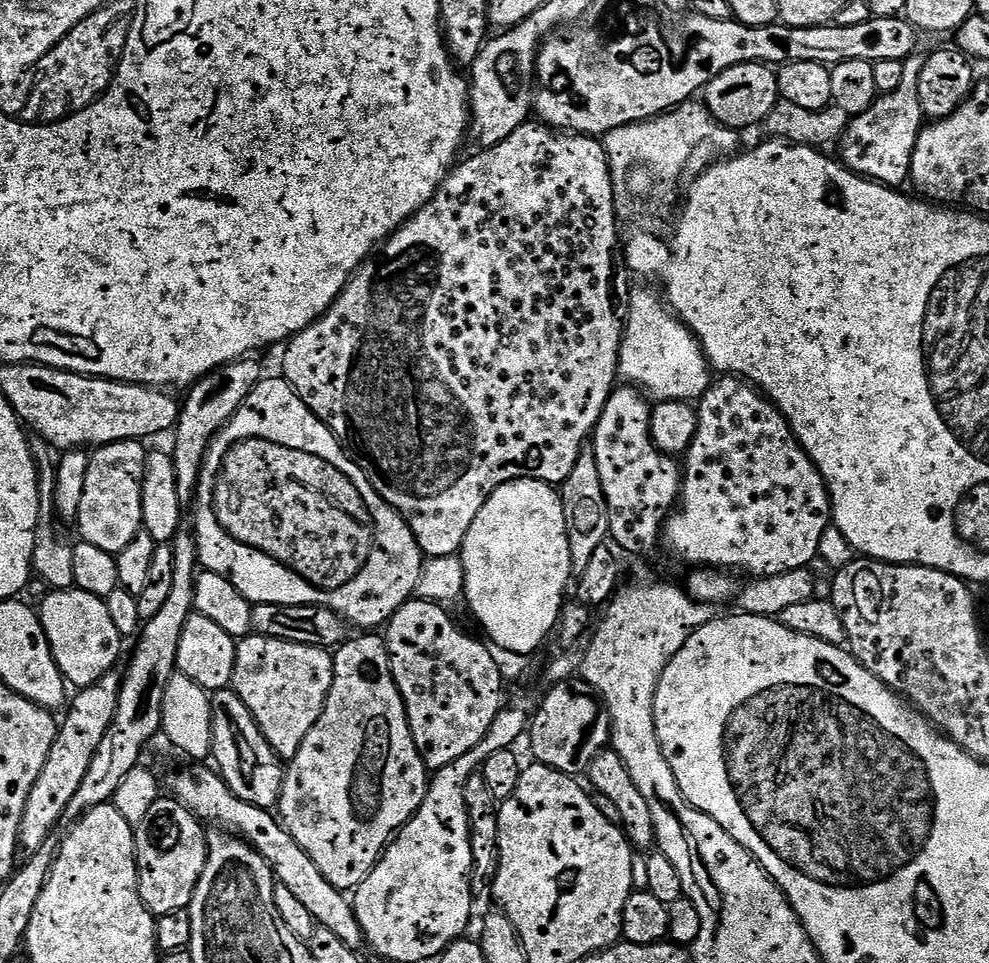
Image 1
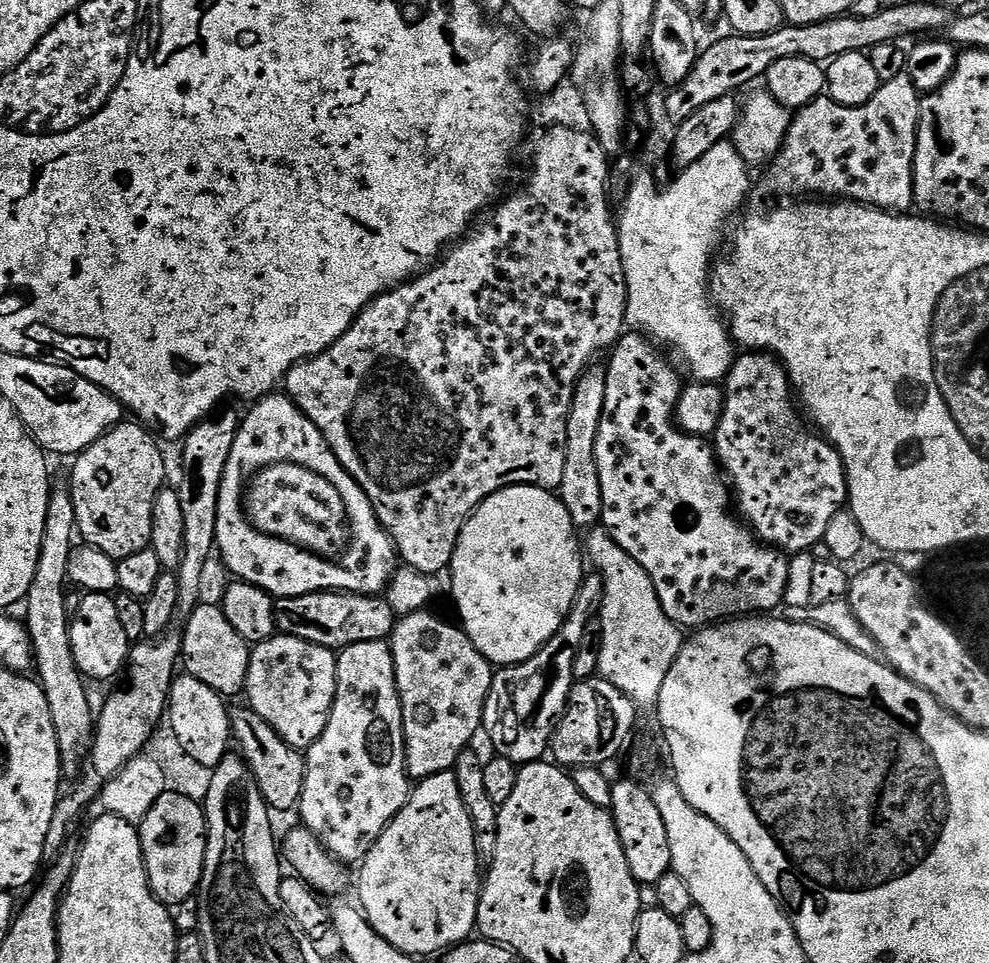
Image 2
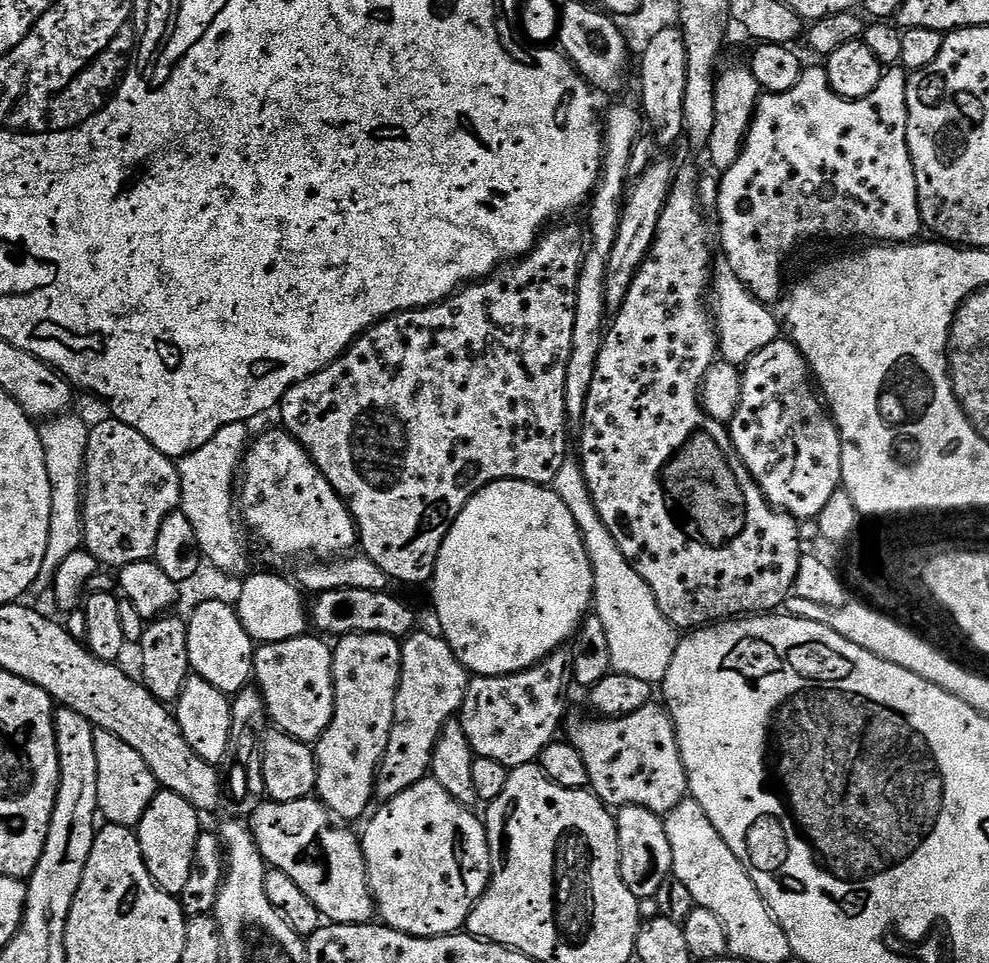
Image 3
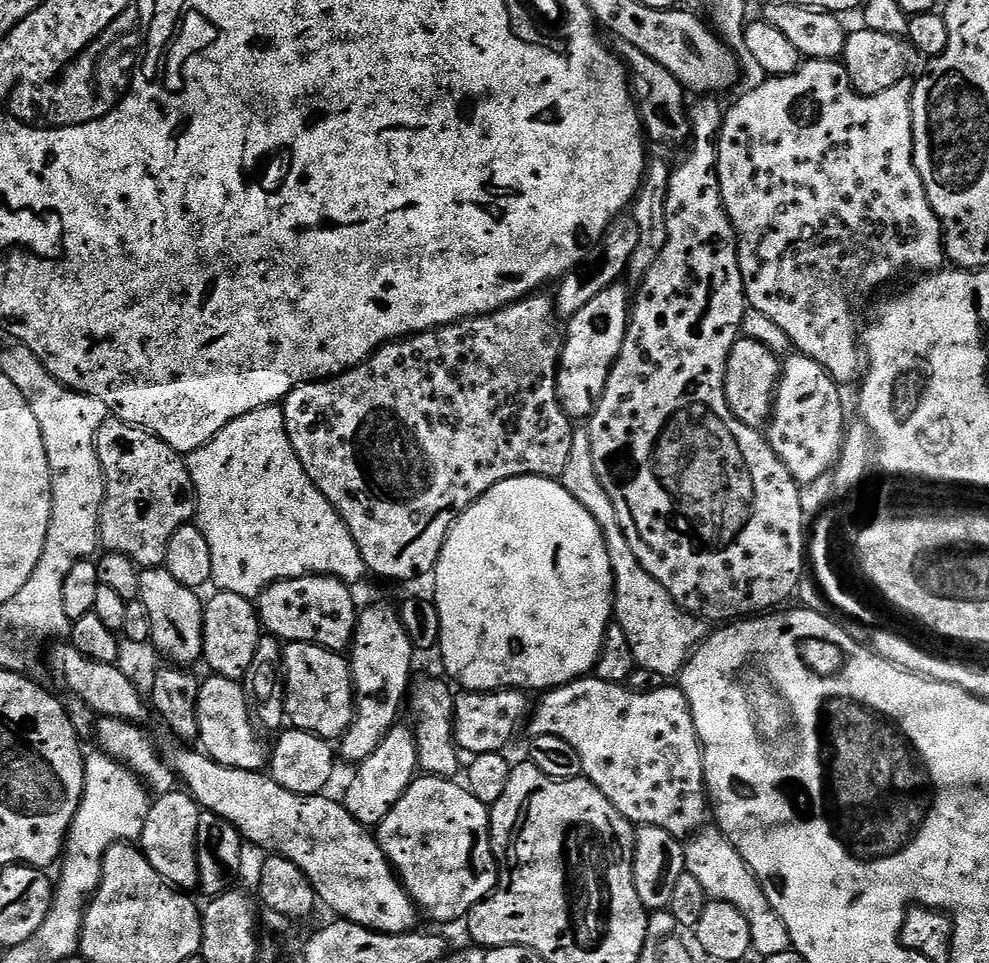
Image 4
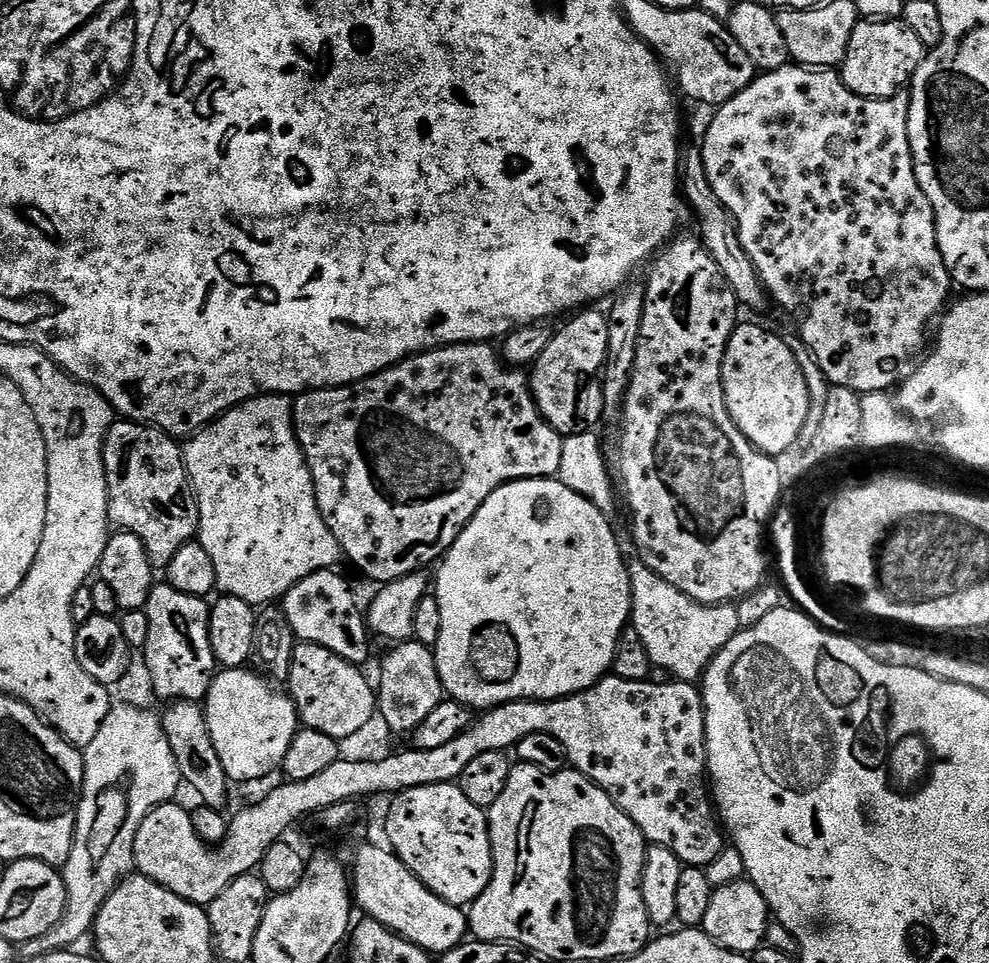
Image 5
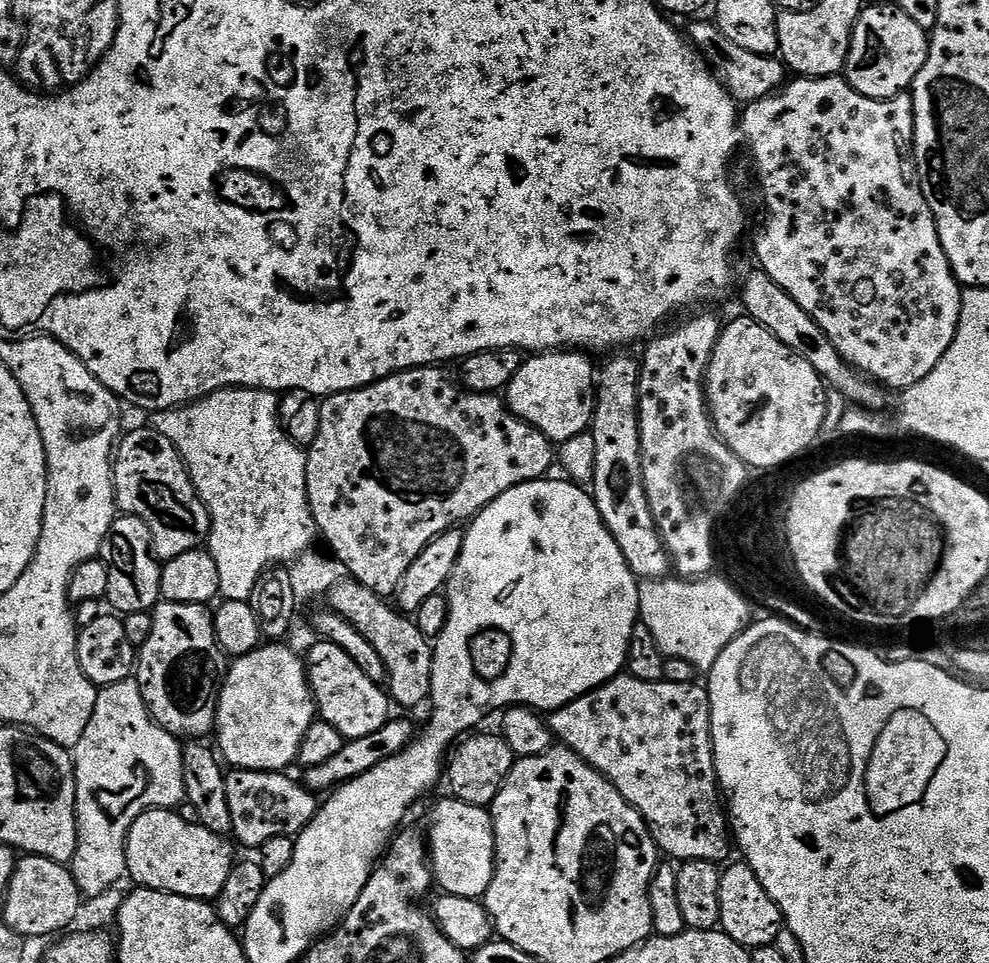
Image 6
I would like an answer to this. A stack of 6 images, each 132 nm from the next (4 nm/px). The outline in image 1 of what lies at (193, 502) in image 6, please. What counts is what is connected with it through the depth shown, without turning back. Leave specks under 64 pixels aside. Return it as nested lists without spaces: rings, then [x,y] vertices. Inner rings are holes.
[[[123,440],[113,444],[101,444],[91,453],[90,474],[86,478],[86,490],[82,494],[82,506],[74,521],[80,527],[79,539],[99,550],[121,552],[134,542],[143,529],[142,486],[144,467],[148,465],[149,449],[138,440]]]

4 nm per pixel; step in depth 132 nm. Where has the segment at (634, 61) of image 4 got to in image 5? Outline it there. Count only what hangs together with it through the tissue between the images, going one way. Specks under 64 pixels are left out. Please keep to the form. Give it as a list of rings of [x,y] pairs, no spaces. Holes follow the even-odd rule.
[[[699,147],[692,148],[683,153],[680,165],[680,186],[683,199],[690,207],[696,211],[696,216],[700,219],[700,229],[698,234],[704,241],[708,252],[718,262],[718,268],[726,278],[726,282],[732,287],[732,292],[736,296],[736,303],[741,309],[749,308],[752,312],[764,312],[770,308],[770,297],[758,270],[752,265],[750,254],[742,246],[740,231],[736,225],[735,218],[722,206],[718,194],[710,186],[706,178],[706,166],[704,165],[704,153]]]

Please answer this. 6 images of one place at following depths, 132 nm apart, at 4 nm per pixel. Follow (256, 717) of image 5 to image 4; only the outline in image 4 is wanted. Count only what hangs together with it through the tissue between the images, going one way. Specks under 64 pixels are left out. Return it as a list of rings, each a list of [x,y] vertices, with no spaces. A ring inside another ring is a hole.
[[[215,674],[209,675],[207,678],[208,681],[205,679],[201,683],[200,693],[198,694],[199,747],[211,760],[222,766],[230,766],[238,770],[250,770],[251,772],[261,771],[266,764],[266,744],[264,748],[263,742],[260,741],[262,739],[261,733],[253,721],[252,713],[248,710],[248,698],[243,683],[239,680],[222,678]]]

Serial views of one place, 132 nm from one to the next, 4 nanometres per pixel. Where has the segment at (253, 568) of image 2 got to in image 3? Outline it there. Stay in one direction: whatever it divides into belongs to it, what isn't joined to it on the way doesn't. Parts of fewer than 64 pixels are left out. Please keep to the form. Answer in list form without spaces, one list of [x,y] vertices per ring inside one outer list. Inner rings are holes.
[[[264,432],[251,441],[244,457],[242,475],[238,480],[238,512],[243,527],[253,541],[257,540],[276,560],[304,558],[336,558],[348,554],[358,544],[356,521],[348,513],[345,504],[334,486],[318,470],[310,454],[288,432]]]

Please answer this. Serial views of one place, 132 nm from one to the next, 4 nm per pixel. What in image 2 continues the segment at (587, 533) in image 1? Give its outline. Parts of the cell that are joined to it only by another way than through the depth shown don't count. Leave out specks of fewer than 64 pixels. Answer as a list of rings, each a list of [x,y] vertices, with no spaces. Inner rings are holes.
[[[588,370],[580,377],[572,395],[570,414],[566,422],[566,466],[562,470],[562,482],[558,489],[560,500],[566,506],[573,525],[577,529],[591,529],[600,524],[602,514],[602,488],[598,482],[598,466],[594,458],[594,446],[598,438],[598,422],[606,400],[606,375]]]

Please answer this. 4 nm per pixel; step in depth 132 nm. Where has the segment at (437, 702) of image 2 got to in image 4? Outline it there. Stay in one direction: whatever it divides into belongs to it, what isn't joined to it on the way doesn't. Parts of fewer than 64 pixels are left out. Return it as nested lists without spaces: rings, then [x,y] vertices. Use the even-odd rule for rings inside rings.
[[[398,722],[382,738],[378,750],[370,754],[370,758],[359,761],[360,773],[348,784],[348,789],[342,795],[344,809],[349,812],[359,824],[378,826],[390,814],[390,810],[402,798],[402,794],[418,776],[416,763],[416,734],[407,723]]]

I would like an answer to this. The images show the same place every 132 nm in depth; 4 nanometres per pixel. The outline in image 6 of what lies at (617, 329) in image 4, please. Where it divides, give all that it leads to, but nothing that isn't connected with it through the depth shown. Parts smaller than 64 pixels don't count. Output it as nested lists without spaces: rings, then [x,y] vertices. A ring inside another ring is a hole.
[[[553,350],[531,355],[523,361],[504,390],[512,413],[537,428],[554,444],[569,441],[591,425],[596,401],[596,368],[578,350]]]

